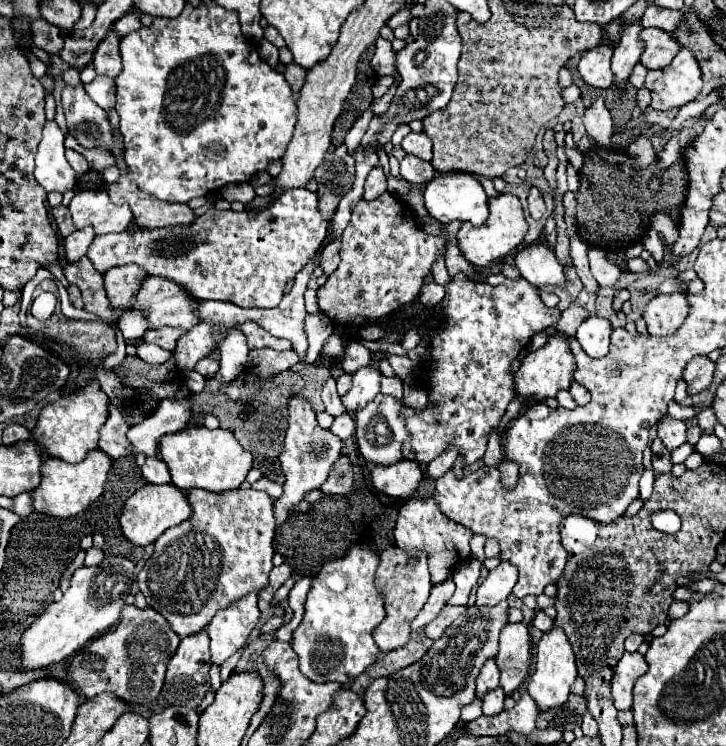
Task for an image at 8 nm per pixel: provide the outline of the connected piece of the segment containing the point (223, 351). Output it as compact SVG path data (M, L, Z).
M230 328L222 342L218 344L218 350L222 360L222 378L228 384L244 370L248 362L248 342L244 342L244 332L240 328Z

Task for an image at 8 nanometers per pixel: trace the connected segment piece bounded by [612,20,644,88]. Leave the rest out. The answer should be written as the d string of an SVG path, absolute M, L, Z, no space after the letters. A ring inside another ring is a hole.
M634 20L632 24L628 24L624 28L622 40L616 46L614 56L612 56L614 82L618 86L622 86L622 88L626 84L634 64L640 60L640 50L642 50L642 44L644 44L644 42L640 42L640 30L642 30L642 22L640 20Z

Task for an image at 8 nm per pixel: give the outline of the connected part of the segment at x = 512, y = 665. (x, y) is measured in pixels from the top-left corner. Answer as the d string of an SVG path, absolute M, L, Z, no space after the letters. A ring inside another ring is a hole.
M506 624L500 634L500 650L496 654L500 668L500 686L512 694L524 682L530 668L530 634L528 624Z

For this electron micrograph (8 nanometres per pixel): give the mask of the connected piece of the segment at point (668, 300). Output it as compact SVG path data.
M658 294L644 310L648 332L654 336L672 334L688 316L686 294Z

